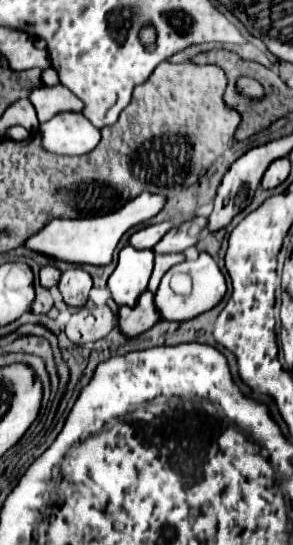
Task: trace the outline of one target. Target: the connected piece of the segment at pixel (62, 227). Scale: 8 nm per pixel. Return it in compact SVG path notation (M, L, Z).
M142 192L130 202L126 202L120 210L104 214L104 216L94 216L94 218L80 218L80 220L52 220L46 224L40 232L30 236L24 246L32 252L44 254L54 260L62 260L68 264L92 264L92 266L106 266L112 262L112 252L122 238L126 230L132 226L144 224L150 218L154 218L166 204L166 198L160 194L150 194Z

